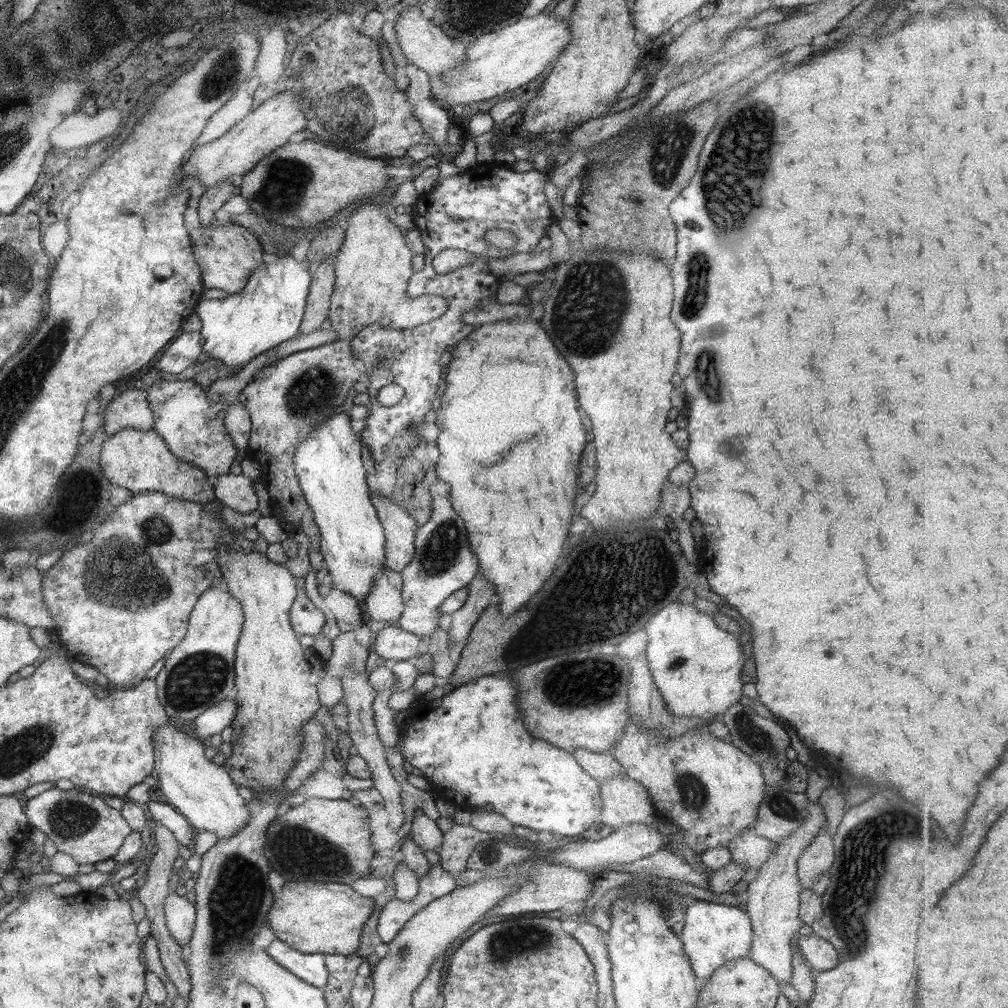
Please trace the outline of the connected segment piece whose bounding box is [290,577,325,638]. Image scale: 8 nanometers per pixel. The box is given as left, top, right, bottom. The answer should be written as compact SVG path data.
M305 577L296 578L296 598L290 609L292 629L300 635L318 636L325 624L325 615L318 609L305 592Z

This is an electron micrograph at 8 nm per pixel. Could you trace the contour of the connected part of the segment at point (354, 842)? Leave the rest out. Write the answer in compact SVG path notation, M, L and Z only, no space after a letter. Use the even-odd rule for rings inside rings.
M308 798L306 802L290 807L284 815L272 820L264 845L264 856L267 856L271 870L281 874L286 881L298 882L356 883L358 878L373 874L375 853L369 812L362 806L353 806L347 798Z

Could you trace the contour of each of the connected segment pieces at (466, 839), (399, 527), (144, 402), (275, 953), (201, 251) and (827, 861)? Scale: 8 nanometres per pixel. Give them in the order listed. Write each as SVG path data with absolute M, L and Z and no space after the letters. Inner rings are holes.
M454 823L443 834L444 841L439 850L440 865L448 871L454 880L468 866L468 857L474 852L474 847L486 839L516 840L527 847L536 846L536 843L514 835L496 834L495 832L482 832L472 825L460 825Z
M371 493L378 518L386 536L385 567L401 573L412 562L415 549L416 519L392 499L380 499Z
M130 388L110 401L104 410L103 424L109 437L126 427L140 431L154 428L154 414L146 396L145 391Z
M274 939L265 952L300 980L316 988L326 986L329 972L324 965L325 954L300 952L278 939Z
M216 221L214 225L200 227L190 233L195 261L201 269L203 288L218 289L230 295L242 292L251 275L262 263L263 247L254 234L246 227L230 222Z
M829 822L820 828L820 832L812 838L810 846L800 854L796 860L798 865L798 877L800 884L804 889L811 889L816 883L817 878L823 876L824 871L830 870L833 860L836 858L836 852L833 845L832 834L828 828Z

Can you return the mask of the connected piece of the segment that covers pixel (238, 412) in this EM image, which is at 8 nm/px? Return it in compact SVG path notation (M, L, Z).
M239 400L227 407L225 427L236 447L236 460L230 466L229 473L238 475L242 473L241 461L245 459L249 450L251 437L251 417L246 407Z

